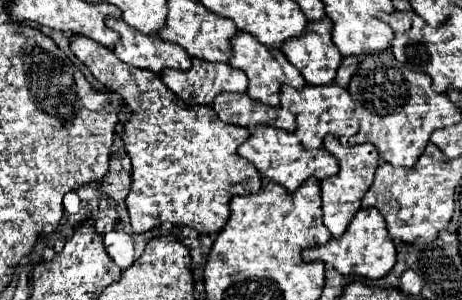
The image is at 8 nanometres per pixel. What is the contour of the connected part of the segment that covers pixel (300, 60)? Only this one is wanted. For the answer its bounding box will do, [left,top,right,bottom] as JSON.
[280,17,342,85]

